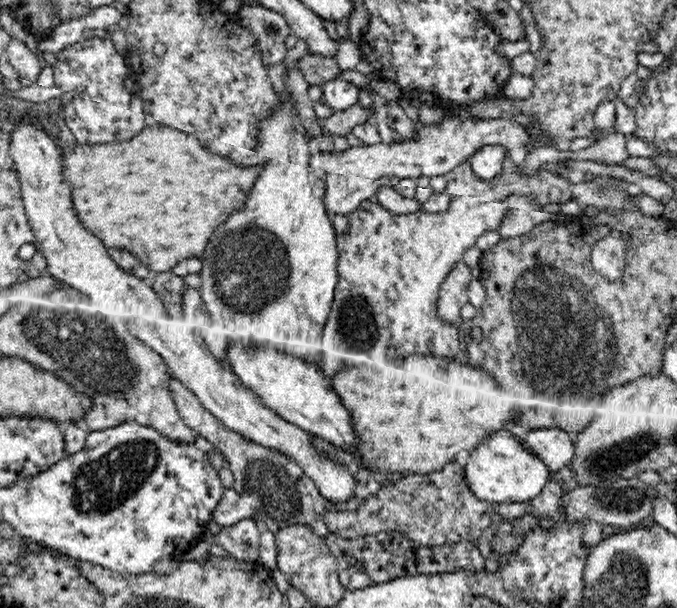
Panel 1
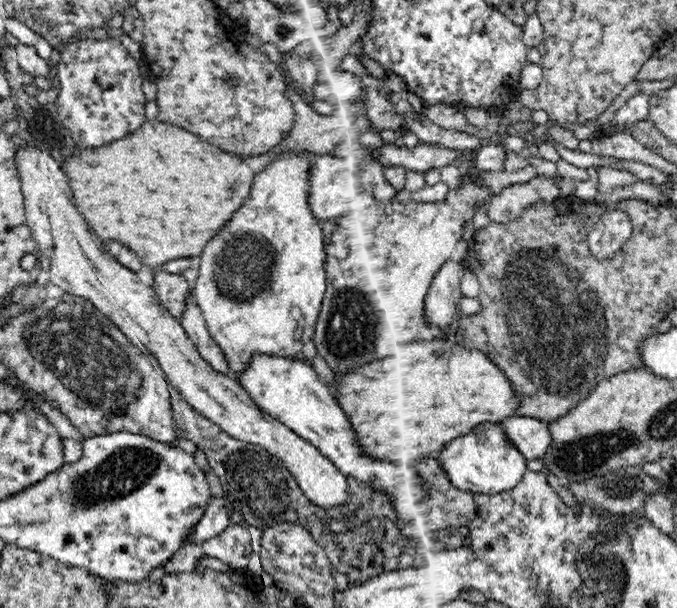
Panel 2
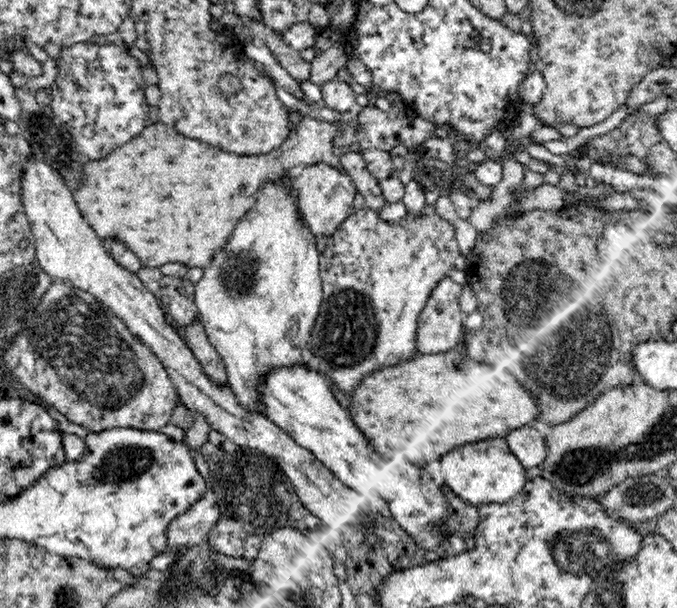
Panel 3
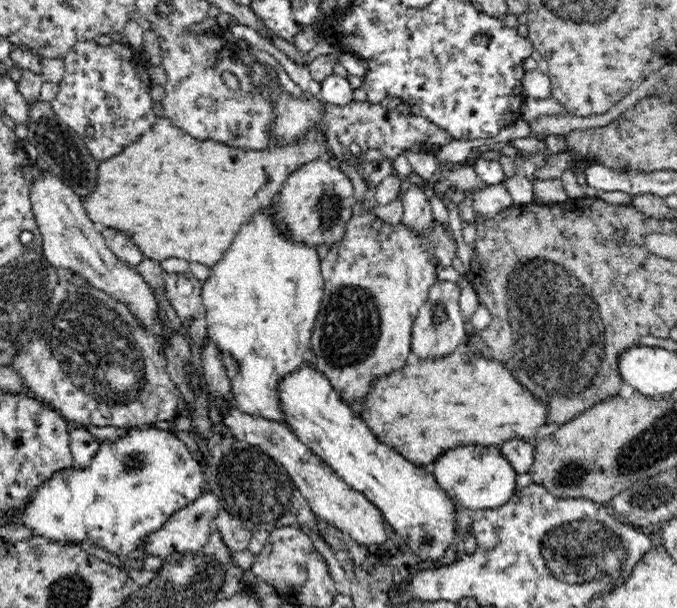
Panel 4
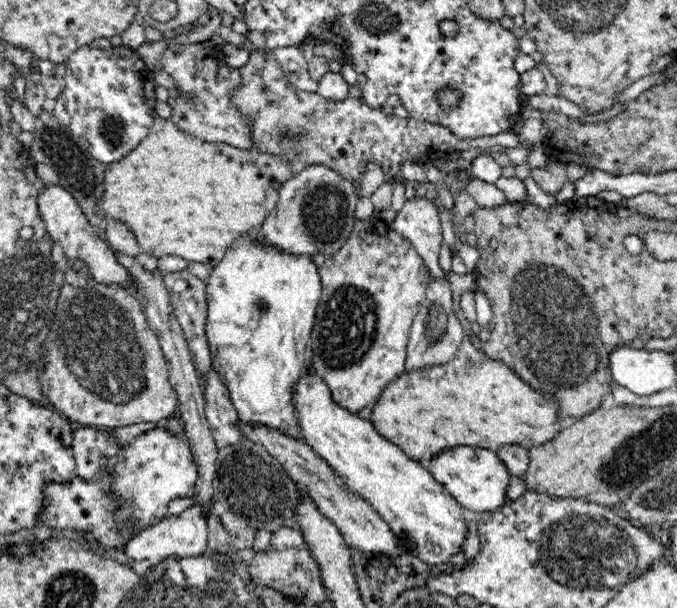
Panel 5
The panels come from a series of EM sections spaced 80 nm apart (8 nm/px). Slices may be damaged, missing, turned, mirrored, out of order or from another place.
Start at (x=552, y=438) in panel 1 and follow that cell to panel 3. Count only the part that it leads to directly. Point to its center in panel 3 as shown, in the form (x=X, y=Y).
(x=527, y=444)

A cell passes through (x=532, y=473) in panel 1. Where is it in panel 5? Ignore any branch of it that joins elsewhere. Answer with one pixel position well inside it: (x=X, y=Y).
(x=476, y=478)

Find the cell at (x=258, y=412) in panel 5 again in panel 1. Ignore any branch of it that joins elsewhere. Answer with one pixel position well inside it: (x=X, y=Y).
(x=269, y=280)

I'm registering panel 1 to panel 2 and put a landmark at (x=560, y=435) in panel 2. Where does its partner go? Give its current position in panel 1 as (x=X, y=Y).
(x=576, y=448)

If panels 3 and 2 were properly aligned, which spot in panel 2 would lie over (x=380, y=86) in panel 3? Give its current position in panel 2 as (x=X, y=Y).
(x=380, y=73)

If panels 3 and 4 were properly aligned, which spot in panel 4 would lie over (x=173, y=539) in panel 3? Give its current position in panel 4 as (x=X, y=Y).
(x=176, y=536)

